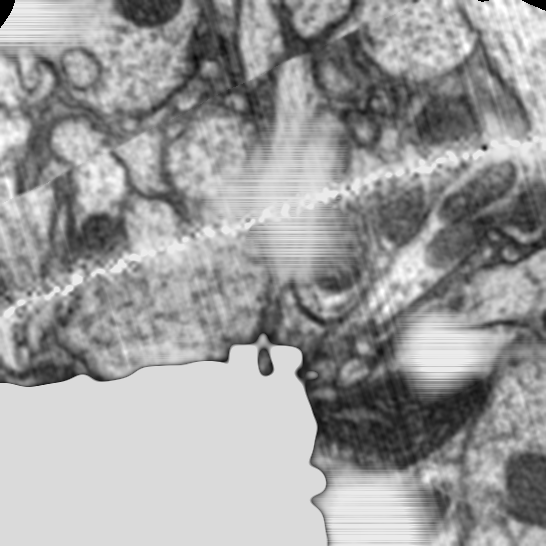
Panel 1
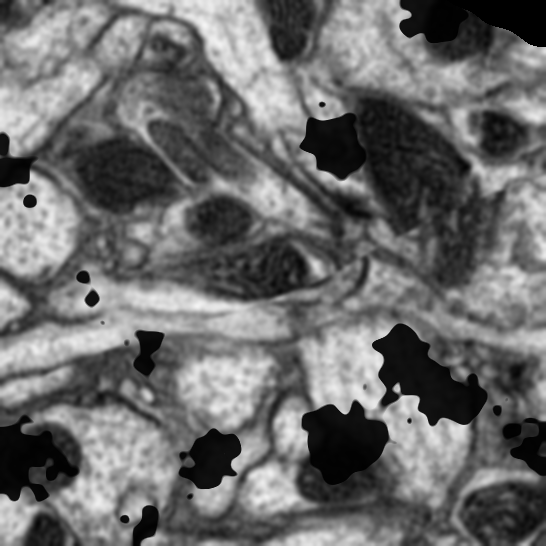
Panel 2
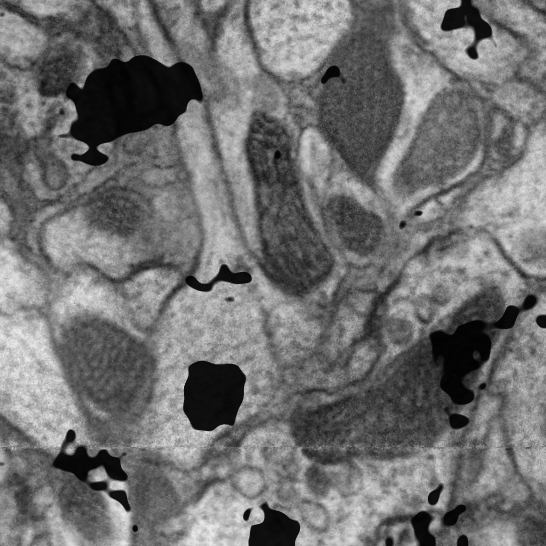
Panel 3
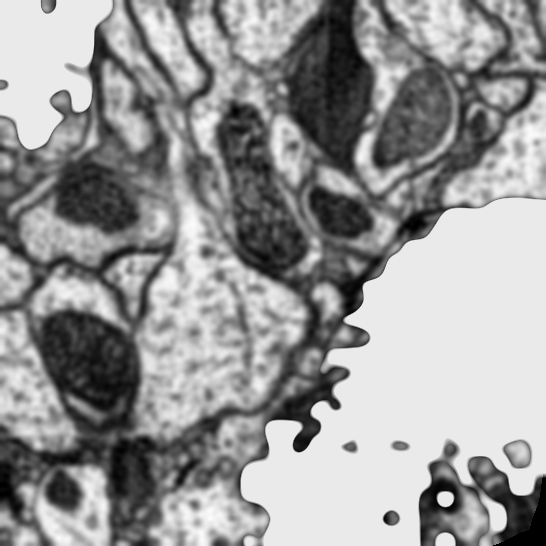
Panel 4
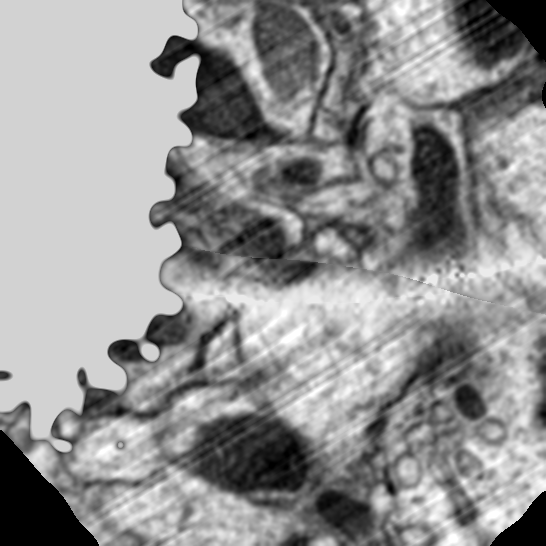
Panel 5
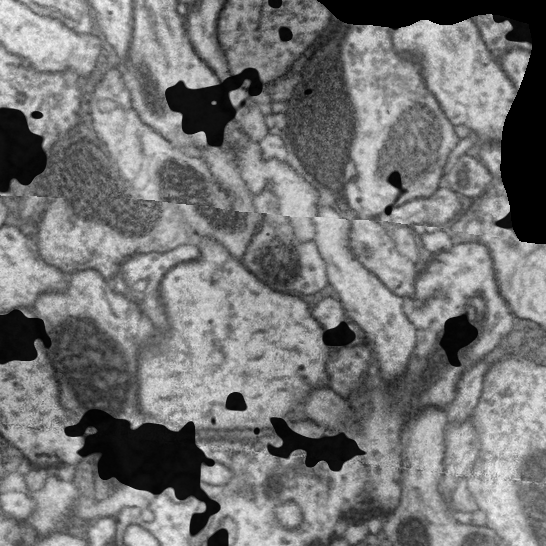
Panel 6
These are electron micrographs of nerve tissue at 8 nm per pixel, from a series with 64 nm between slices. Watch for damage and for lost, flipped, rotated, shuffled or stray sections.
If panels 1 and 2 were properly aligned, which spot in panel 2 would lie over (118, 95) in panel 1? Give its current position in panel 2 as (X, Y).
(152, 464)

